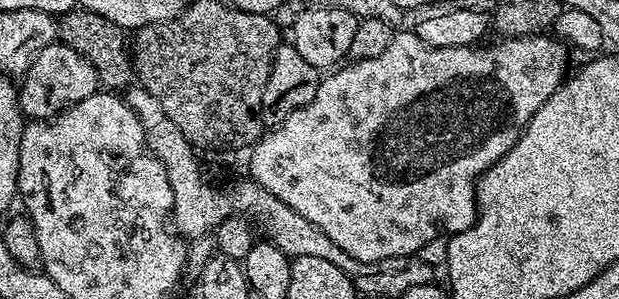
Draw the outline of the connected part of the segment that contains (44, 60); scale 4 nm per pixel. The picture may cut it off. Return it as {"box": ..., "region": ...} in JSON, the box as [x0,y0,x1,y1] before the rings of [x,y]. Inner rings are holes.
{"box":[19,41,98,120],"region":[[[53,41],[32,59],[19,84],[20,109],[29,120],[51,119],[66,107],[90,97],[98,90],[96,70],[82,53],[70,49],[70,45]]]}

